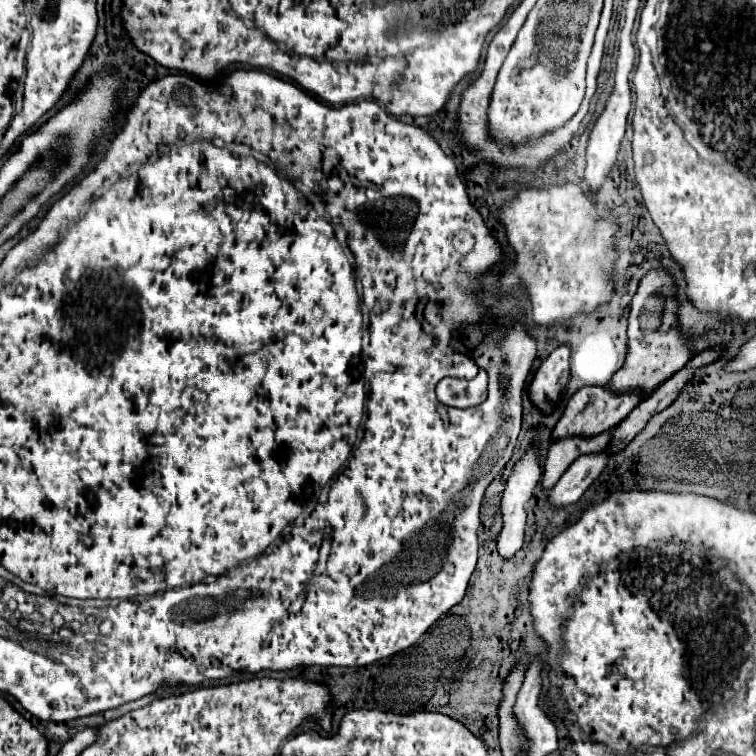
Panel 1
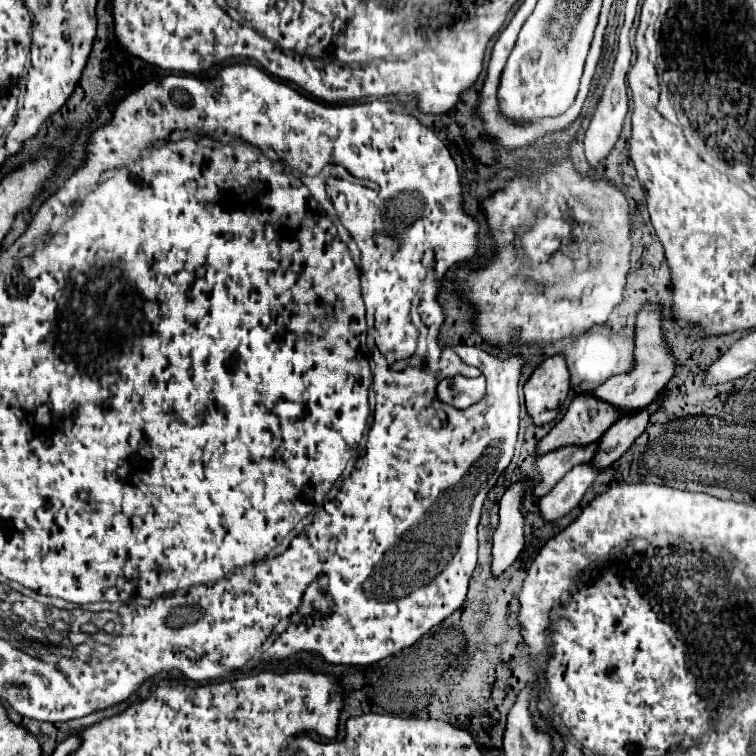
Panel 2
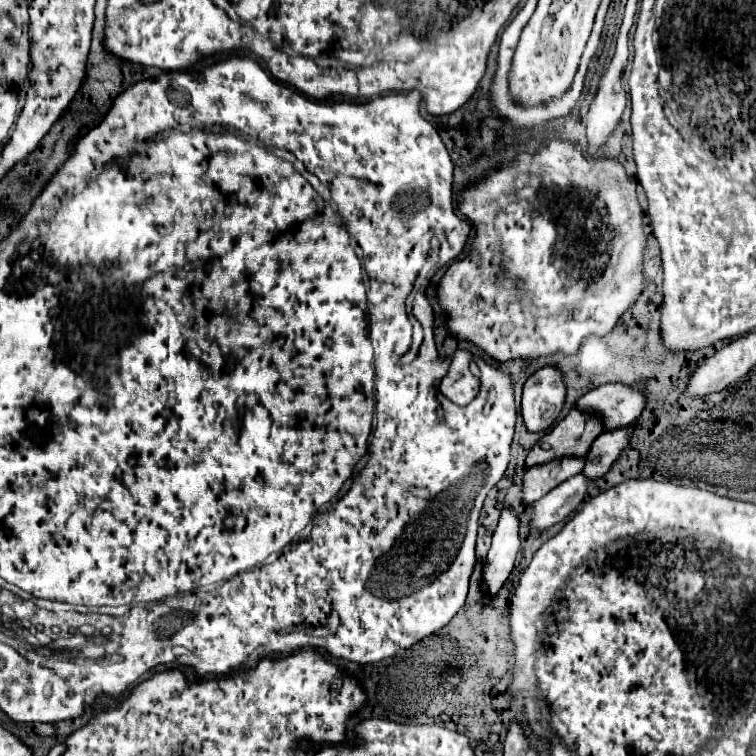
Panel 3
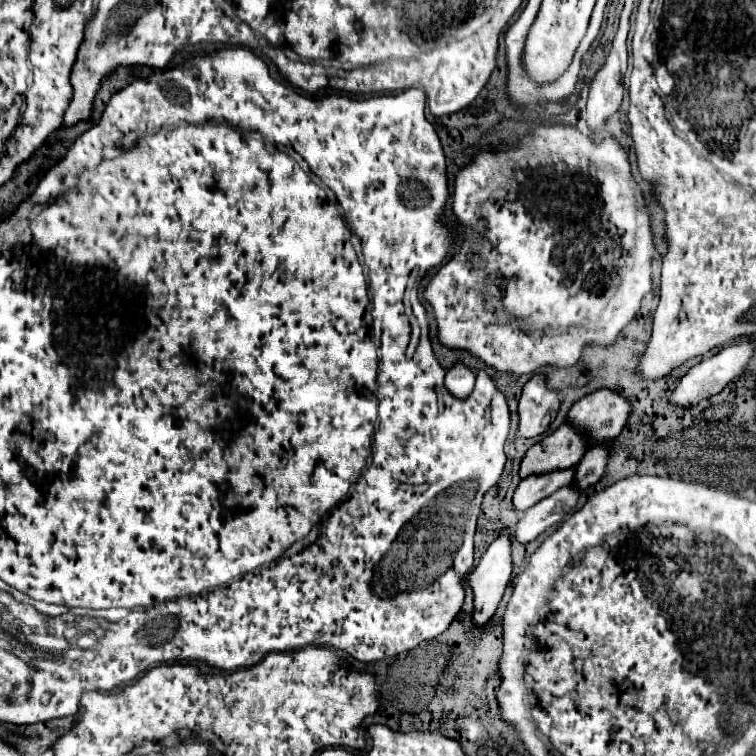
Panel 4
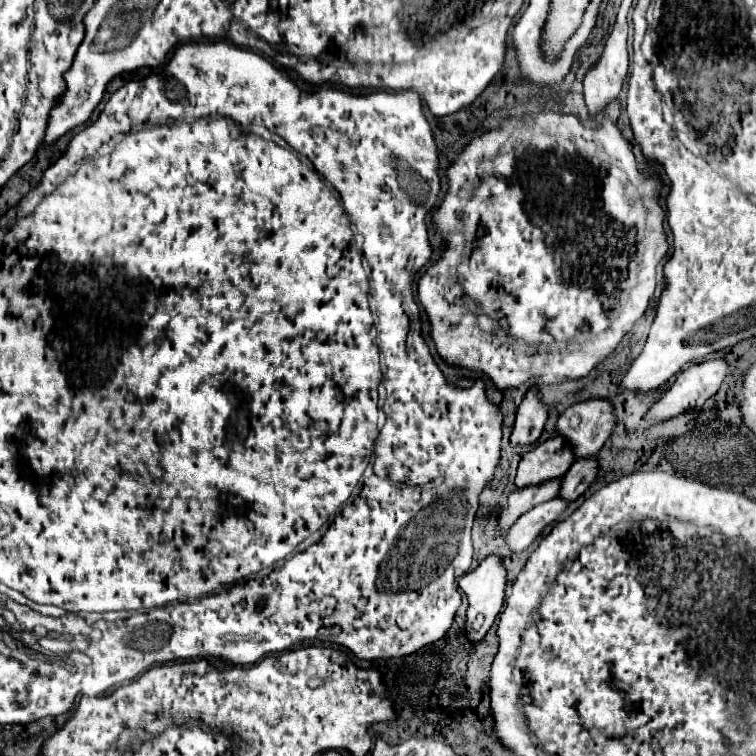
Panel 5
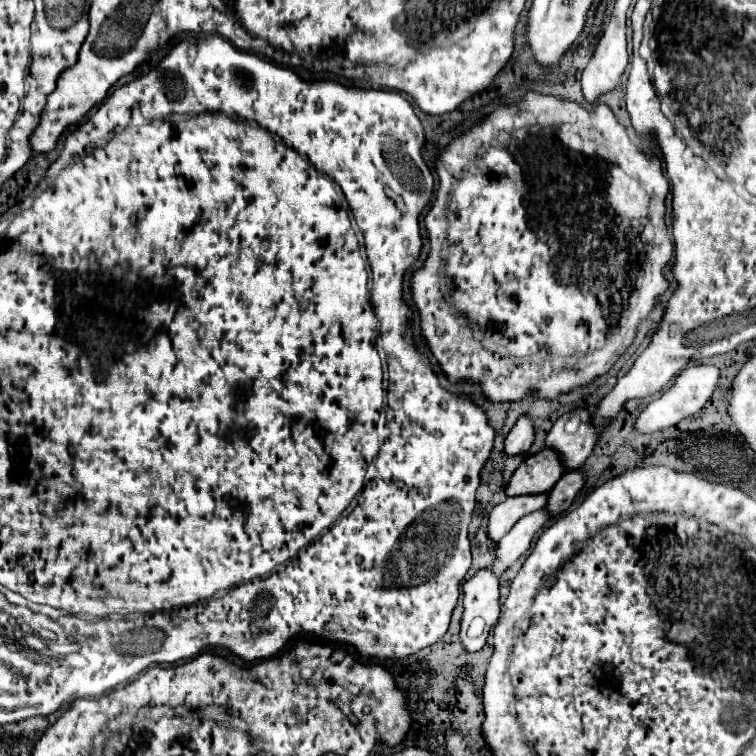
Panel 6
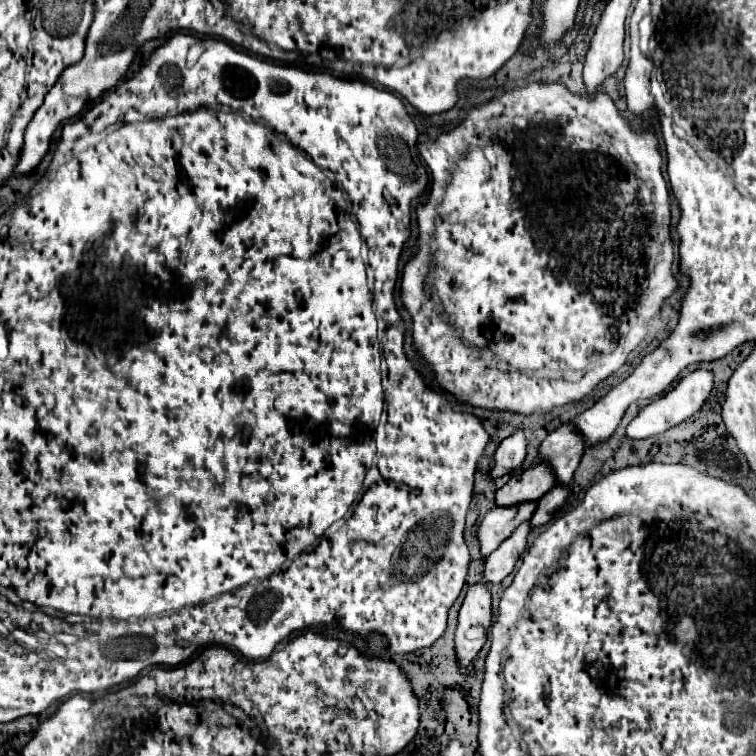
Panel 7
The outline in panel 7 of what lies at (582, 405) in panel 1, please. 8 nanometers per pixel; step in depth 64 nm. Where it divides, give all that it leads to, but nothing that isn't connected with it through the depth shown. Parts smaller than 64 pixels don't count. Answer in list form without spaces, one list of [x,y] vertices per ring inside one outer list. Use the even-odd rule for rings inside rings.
[[[536,464],[522,474],[510,476],[510,480],[496,490],[496,506],[540,500],[550,488],[554,488],[552,470],[548,468],[548,464]]]

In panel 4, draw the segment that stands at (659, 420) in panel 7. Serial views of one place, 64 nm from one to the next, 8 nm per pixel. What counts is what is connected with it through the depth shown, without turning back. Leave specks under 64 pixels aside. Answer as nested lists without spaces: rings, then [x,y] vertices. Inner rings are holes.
[[[742,342],[742,344],[734,344],[734,346],[728,346],[724,350],[720,350],[718,354],[702,360],[700,364],[692,366],[678,382],[678,386],[674,388],[668,404],[672,406],[692,406],[692,404],[698,404],[700,400],[704,398],[710,398],[714,394],[718,394],[732,378],[736,378],[738,374],[742,374],[744,366],[750,362],[752,358],[752,344],[750,342]]]

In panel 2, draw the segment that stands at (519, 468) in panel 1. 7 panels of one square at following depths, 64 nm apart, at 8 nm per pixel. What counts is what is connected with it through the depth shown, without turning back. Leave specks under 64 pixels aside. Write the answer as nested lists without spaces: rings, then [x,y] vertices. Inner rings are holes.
[[[512,484],[500,500],[500,522],[494,532],[492,548],[492,576],[502,576],[518,558],[524,548],[524,516],[520,512],[520,502],[524,494],[524,484]]]

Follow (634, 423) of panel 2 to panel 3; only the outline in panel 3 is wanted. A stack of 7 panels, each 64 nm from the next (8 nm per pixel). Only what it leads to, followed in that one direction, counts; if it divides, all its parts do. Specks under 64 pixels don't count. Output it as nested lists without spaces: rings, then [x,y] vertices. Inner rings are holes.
[[[628,426],[628,428],[620,428],[616,432],[600,434],[594,440],[590,452],[586,454],[586,464],[584,464],[582,474],[588,476],[590,480],[602,478],[610,470],[614,460],[620,456],[620,452],[626,448],[630,432],[632,432],[632,428]]]

